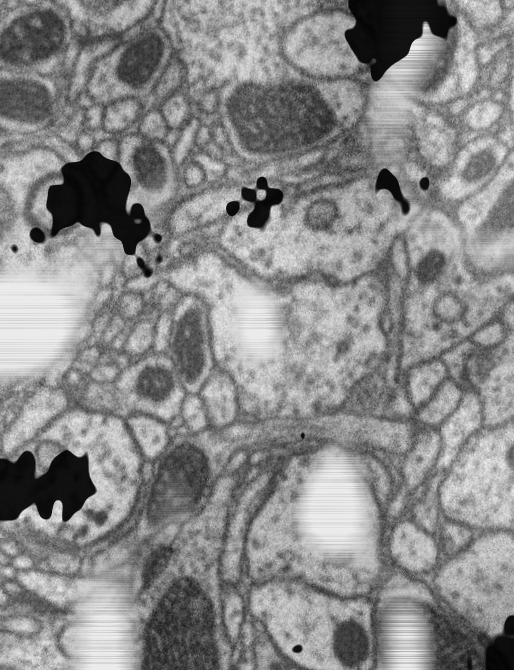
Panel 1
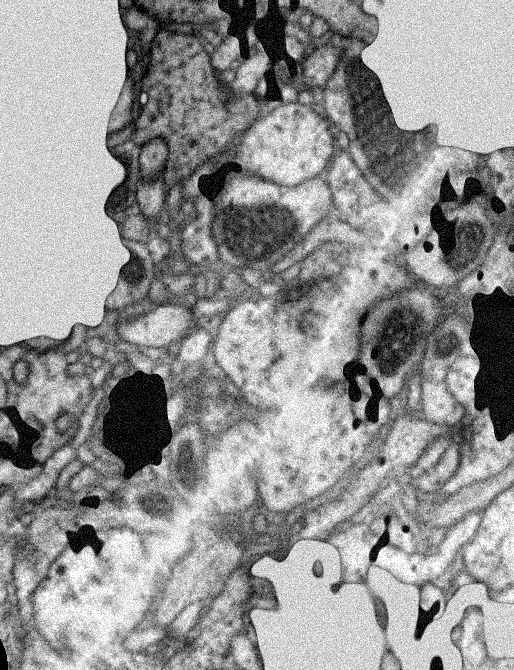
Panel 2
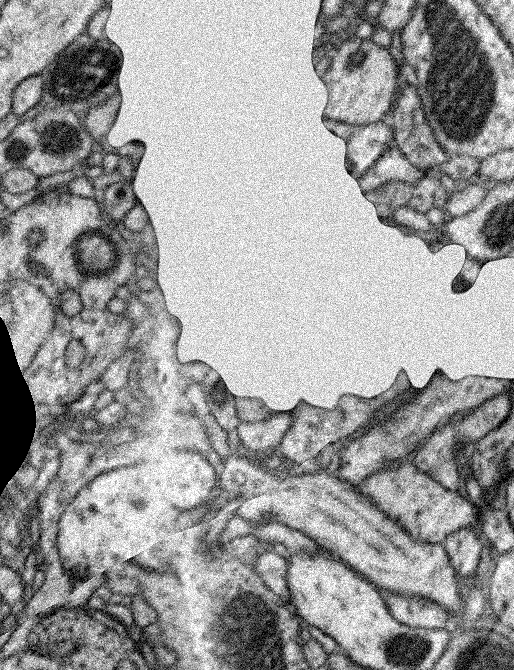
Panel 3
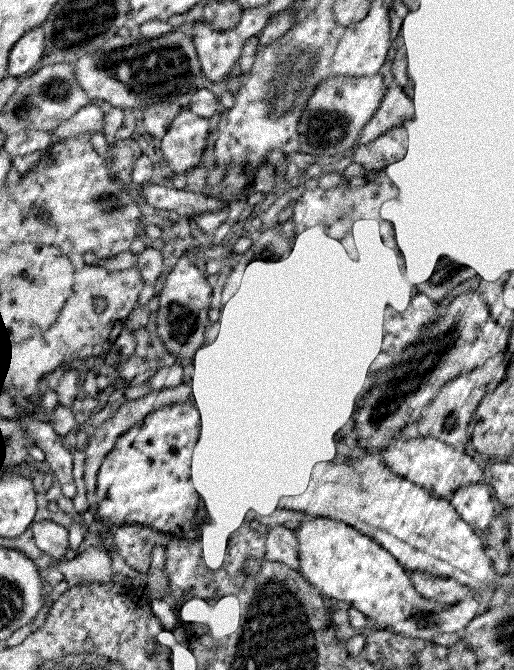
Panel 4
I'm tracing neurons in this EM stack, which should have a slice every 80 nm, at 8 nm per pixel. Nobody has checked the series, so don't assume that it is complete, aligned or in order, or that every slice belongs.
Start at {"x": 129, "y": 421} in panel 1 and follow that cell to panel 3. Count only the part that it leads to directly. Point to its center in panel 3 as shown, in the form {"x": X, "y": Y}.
{"x": 186, "y": 478}

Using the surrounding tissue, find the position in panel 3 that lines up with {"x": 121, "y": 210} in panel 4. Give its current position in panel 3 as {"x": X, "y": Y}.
{"x": 106, "y": 259}

